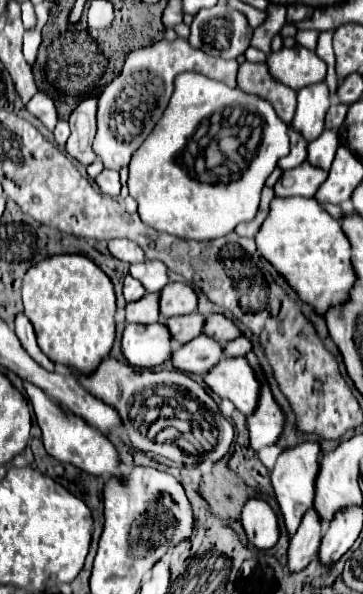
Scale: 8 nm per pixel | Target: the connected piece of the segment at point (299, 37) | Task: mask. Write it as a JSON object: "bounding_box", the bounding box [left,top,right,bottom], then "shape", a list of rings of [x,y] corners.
{"bounding_box":[295,30,318,51],"shape":[[[299,30],[295,36],[295,39],[300,45],[306,47],[306,49],[314,51],[314,49],[316,49],[316,41],[318,41],[318,31]]]}

